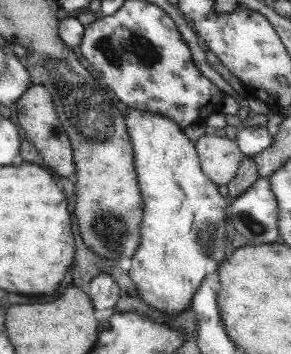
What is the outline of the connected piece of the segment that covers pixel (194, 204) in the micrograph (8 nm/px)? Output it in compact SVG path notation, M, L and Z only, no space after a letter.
M128 108L126 126L132 140L134 168L142 192L142 225L140 225L140 245L131 257L130 278L136 284L140 298L162 316L174 318L191 306L194 293L201 288L207 274L220 268L226 250L226 228L224 228L224 208L226 200L220 196L216 183L201 166L200 155L188 136L180 130L180 124L162 114Z

